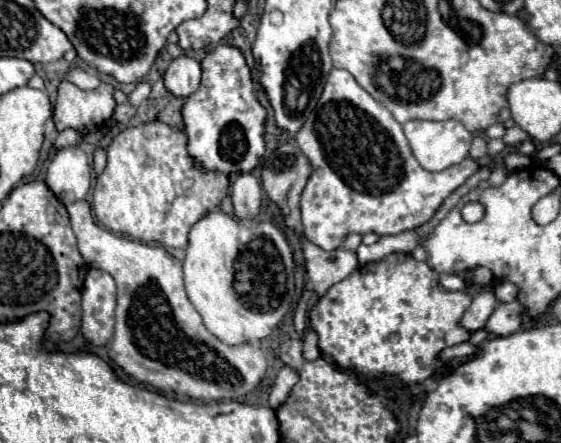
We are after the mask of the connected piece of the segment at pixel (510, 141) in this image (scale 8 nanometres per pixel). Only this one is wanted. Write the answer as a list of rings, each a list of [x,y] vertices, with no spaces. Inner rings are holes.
[[[511,127],[511,129],[507,129],[507,133],[505,133],[505,137],[503,137],[503,141],[505,141],[507,145],[519,145],[519,143],[523,143],[525,139],[529,139],[529,135],[527,135],[521,127]]]

